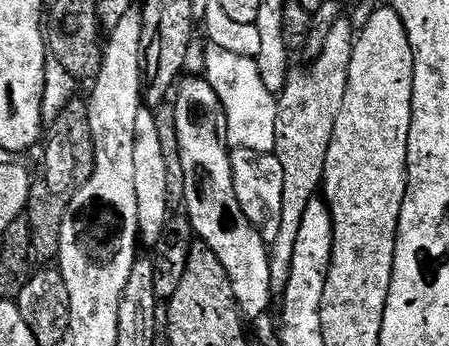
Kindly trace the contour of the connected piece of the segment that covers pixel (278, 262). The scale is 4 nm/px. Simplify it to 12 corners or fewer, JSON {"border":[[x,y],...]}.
{"border":[[337,20],[276,97],[283,218],[269,248],[285,291],[343,110],[355,33]]}

